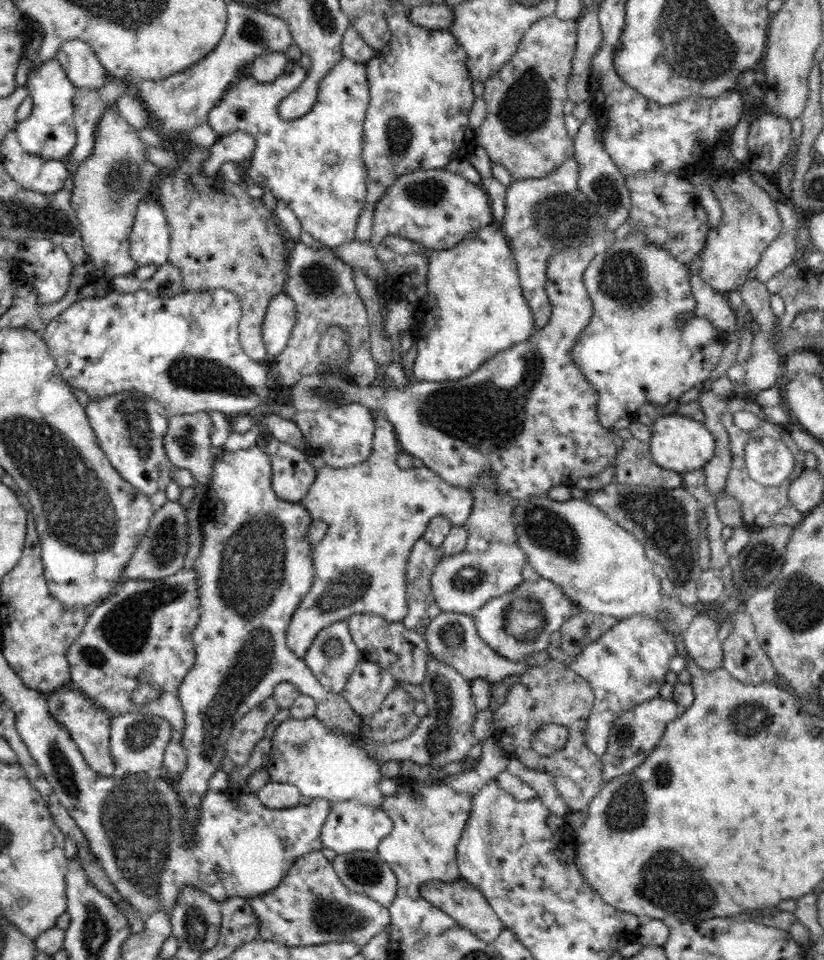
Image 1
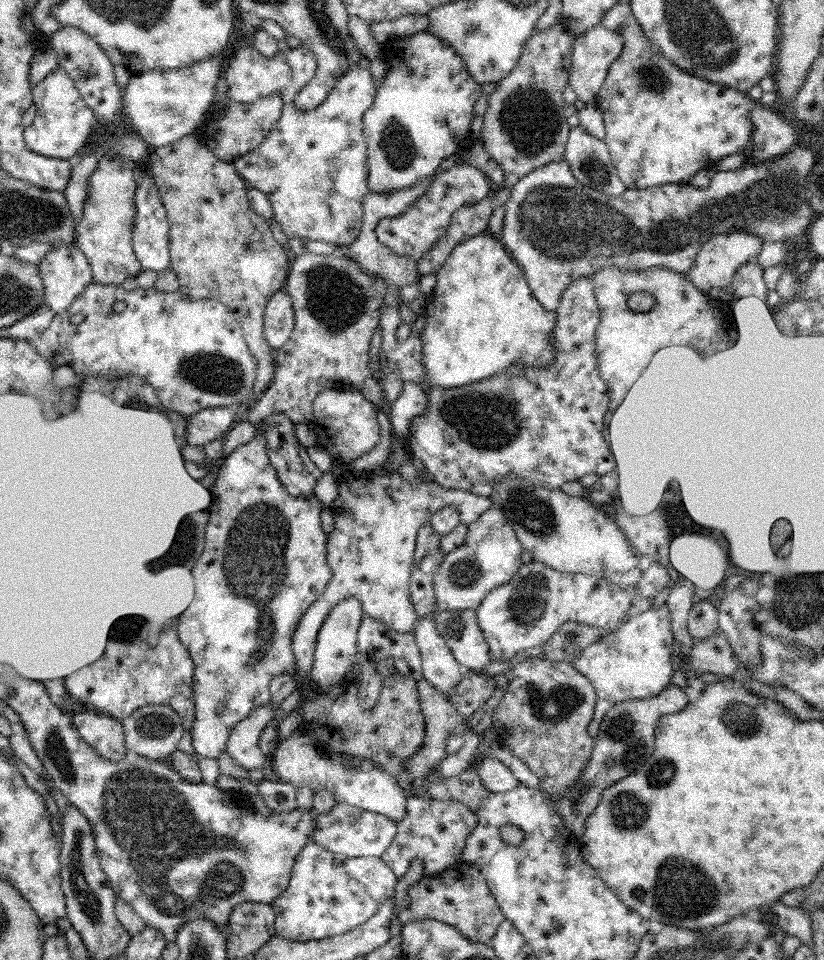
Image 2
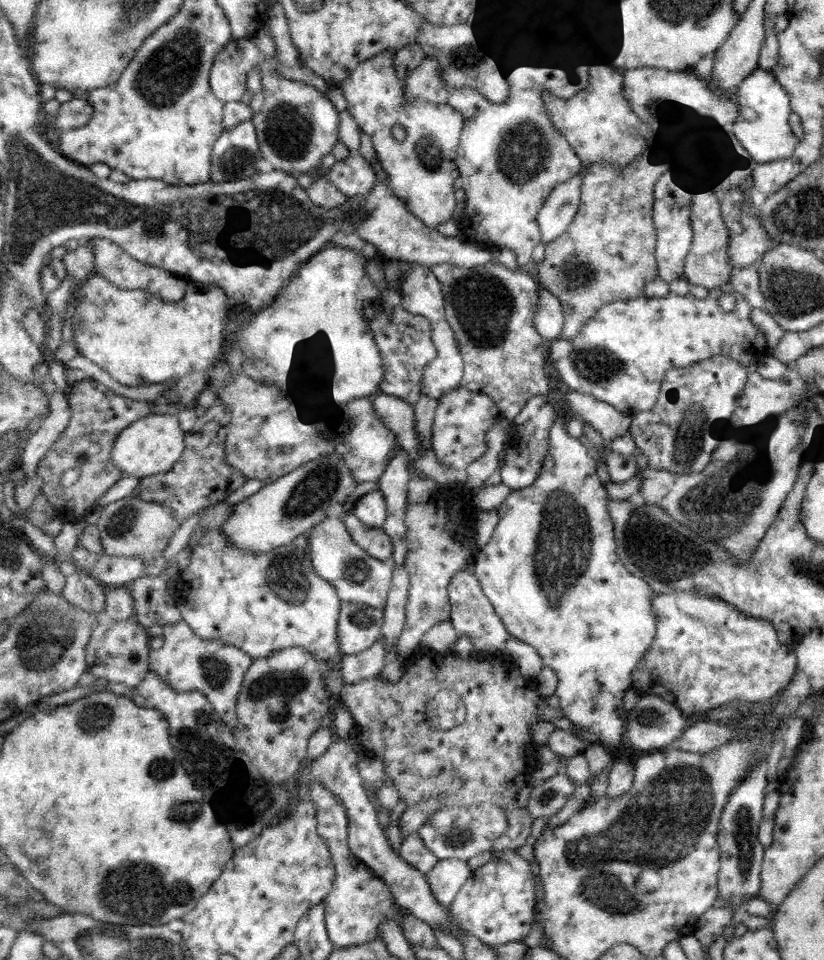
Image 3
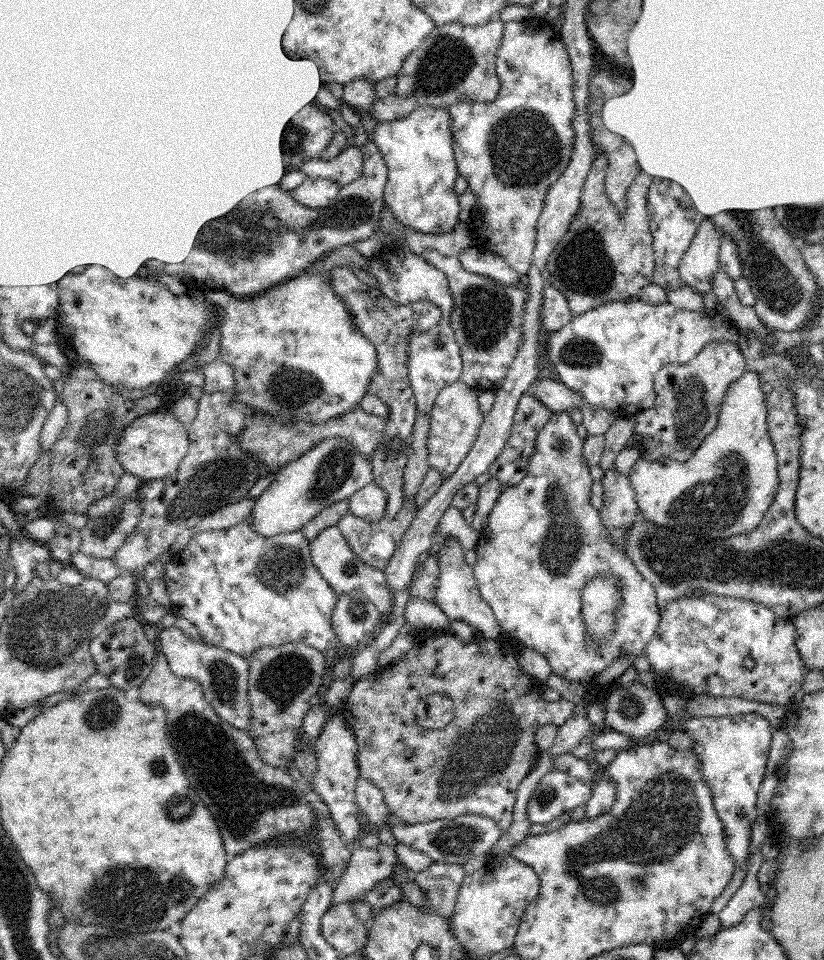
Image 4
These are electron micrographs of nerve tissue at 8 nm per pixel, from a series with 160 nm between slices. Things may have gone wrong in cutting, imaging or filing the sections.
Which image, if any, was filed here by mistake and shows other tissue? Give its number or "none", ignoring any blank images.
none

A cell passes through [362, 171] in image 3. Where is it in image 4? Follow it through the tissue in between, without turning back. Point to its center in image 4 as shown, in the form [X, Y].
[344, 169]

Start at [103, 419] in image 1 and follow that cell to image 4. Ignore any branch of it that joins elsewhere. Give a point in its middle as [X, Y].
[687, 399]

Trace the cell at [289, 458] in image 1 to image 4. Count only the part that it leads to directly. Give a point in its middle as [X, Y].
[510, 466]

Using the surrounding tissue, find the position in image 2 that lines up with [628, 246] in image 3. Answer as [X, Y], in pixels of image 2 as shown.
[195, 246]

